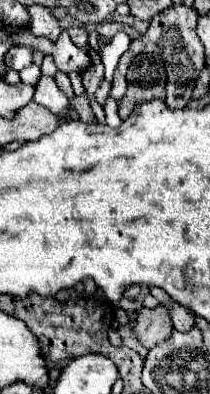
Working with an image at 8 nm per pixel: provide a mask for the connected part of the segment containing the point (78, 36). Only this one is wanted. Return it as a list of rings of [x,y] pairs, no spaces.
[[[72,26],[72,28],[66,28],[66,32],[68,32],[70,40],[72,40],[78,48],[90,50],[90,46],[88,46],[88,32],[86,32],[86,28],[82,28],[82,26]]]

